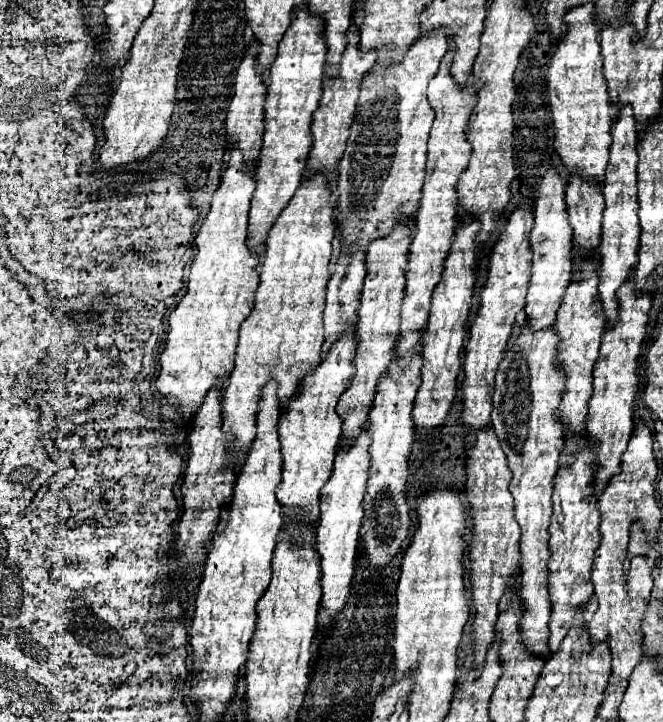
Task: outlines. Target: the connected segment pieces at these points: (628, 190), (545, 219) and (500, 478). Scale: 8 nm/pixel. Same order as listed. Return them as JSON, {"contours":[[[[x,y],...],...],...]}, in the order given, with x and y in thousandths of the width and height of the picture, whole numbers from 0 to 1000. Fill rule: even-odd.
{"contours":[[[[950,145],[932,148],[932,159],[923,168],[923,201],[920,201],[920,220],[911,242],[911,276],[914,276],[914,289],[911,289],[911,303],[908,303],[908,331],[905,331],[905,356],[908,356],[908,370],[905,370],[905,398],[902,409],[908,414],[911,436],[917,447],[926,447],[932,442],[929,428],[929,403],[932,398],[944,389],[950,381],[950,373],[959,370],[962,364],[962,325],[965,325],[965,312],[962,312],[962,270],[959,270],[959,226],[962,226],[962,212],[959,212],[959,165],[953,159]]],[[[830,229],[811,259],[811,273],[805,281],[805,317],[799,323],[799,342],[805,350],[802,359],[802,386],[793,409],[793,439],[802,445],[805,456],[830,453],[839,445],[839,431],[848,420],[848,409],[860,392],[863,375],[863,314],[854,303],[854,251],[836,229]]],[[[742,589],[721,594],[715,616],[706,622],[703,639],[703,683],[712,699],[715,741],[706,755],[709,766],[709,794],[712,794],[712,821],[715,821],[715,918],[724,921],[733,910],[736,893],[745,888],[745,866],[751,857],[751,832],[760,824],[766,802],[781,791],[784,783],[784,730],[775,719],[775,688],[766,680],[769,650],[763,647],[763,630],[745,602]]]]}

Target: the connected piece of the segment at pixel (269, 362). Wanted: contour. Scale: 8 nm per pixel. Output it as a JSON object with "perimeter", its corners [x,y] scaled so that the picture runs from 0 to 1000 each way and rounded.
{"perimeter":[[[480,237],[468,245],[456,245],[449,265],[437,276],[437,281],[425,289],[425,298],[416,303],[413,314],[404,323],[383,428],[362,450],[356,500],[353,500],[353,511],[350,511],[341,539],[338,539],[335,594],[341,600],[356,602],[356,616],[353,616],[353,622],[347,622],[347,639],[356,644],[362,644],[368,639],[368,630],[374,627],[374,619],[386,600],[386,569],[389,569],[389,553],[392,553],[395,533],[407,525],[419,525],[422,564],[431,564],[437,547],[443,547],[443,542],[449,542],[452,525],[483,503],[483,483],[489,475],[486,431],[492,428],[492,395],[498,386],[495,370],[498,370],[498,359],[501,359],[501,331],[507,328],[507,320],[510,320],[510,309],[504,303],[504,287],[498,284],[498,273],[501,273],[501,256],[498,256],[498,248],[492,248],[489,237]]]}

